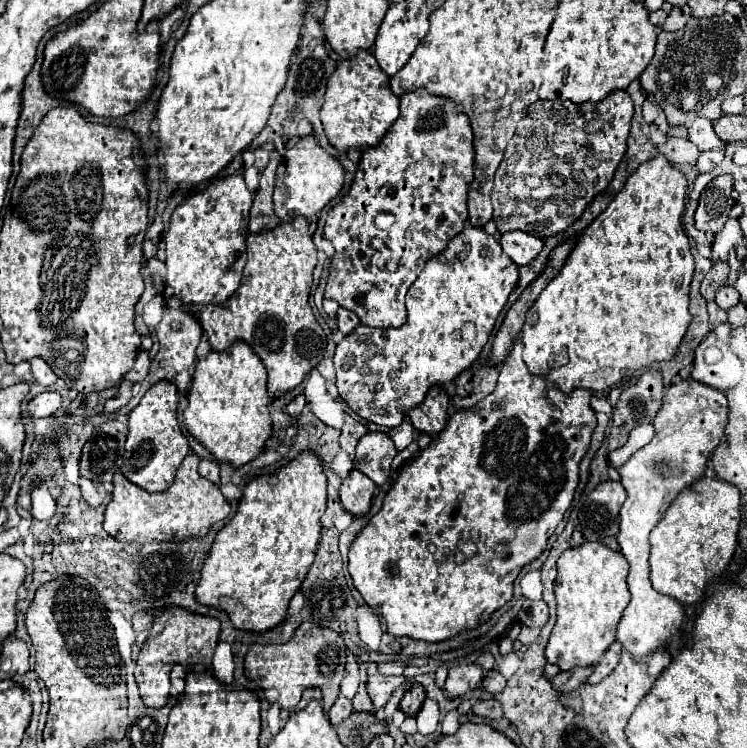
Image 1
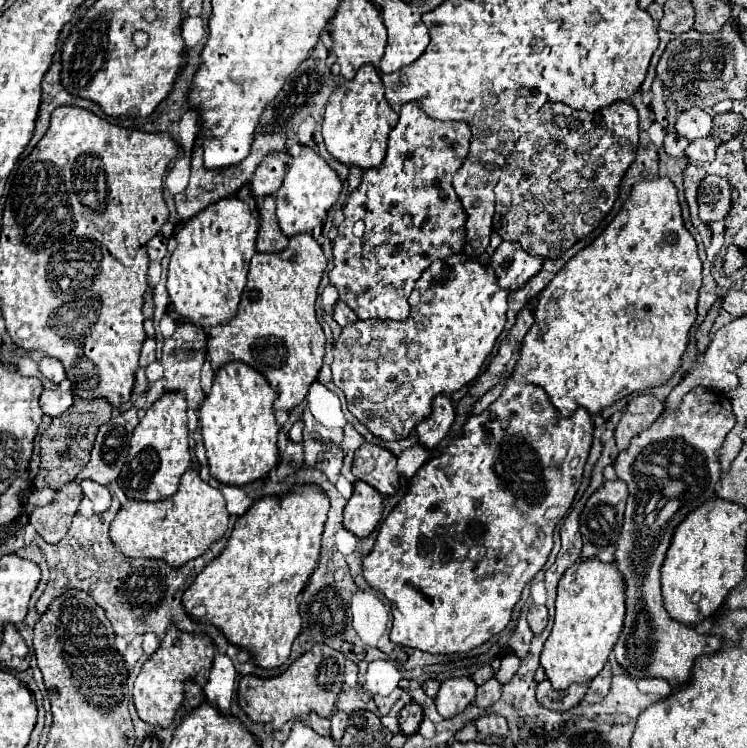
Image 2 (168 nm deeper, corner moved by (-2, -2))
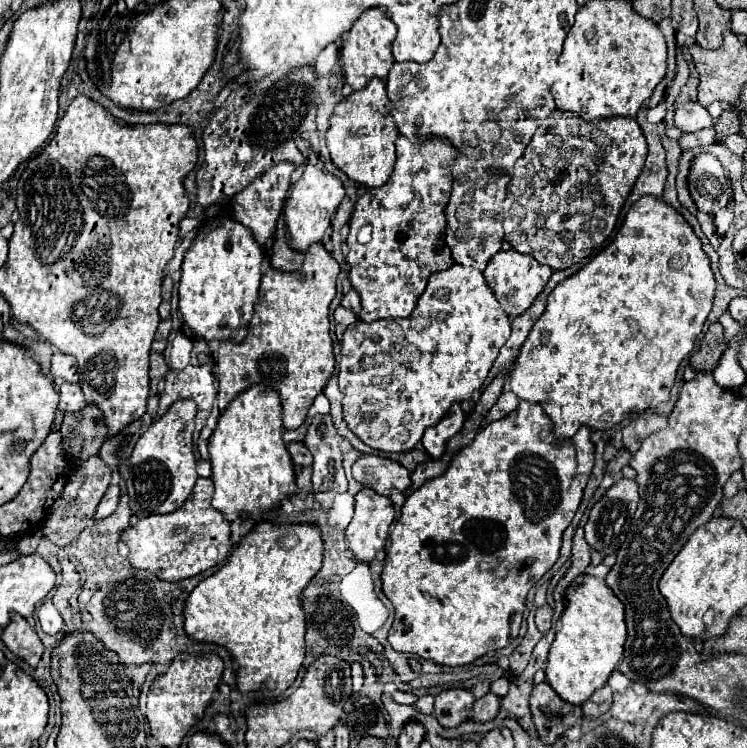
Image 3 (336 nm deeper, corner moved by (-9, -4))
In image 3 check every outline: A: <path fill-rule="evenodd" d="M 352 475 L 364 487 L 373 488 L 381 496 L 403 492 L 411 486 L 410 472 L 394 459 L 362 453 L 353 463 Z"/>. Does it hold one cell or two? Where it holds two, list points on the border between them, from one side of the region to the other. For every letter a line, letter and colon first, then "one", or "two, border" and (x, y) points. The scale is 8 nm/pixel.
A: one

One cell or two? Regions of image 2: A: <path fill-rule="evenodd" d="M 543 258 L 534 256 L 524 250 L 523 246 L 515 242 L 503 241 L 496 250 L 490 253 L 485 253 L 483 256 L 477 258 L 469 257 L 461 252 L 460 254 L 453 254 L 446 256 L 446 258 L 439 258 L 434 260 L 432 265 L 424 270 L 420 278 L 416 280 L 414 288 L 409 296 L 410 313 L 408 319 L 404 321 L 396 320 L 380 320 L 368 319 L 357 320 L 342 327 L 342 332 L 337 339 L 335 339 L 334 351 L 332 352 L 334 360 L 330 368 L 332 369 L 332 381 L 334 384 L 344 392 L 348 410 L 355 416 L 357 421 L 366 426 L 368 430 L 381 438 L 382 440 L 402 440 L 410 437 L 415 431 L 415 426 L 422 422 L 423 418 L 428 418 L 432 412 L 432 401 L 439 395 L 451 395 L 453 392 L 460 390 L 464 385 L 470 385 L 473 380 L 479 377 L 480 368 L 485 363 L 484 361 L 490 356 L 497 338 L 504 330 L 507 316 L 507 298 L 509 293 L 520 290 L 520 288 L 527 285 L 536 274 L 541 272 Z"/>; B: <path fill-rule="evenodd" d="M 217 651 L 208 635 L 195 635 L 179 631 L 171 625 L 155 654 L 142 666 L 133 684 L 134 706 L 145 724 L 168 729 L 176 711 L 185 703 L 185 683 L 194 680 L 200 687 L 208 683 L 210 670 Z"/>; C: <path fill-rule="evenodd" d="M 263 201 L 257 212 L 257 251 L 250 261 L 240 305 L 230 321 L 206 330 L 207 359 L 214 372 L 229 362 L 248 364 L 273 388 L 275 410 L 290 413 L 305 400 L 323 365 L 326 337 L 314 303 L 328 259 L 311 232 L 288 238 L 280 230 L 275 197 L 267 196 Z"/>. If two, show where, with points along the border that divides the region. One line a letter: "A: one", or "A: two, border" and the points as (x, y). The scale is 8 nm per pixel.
A: two, border (490, 253), (487, 260), (488, 266), (492, 270), (496, 283), (508, 293)
B: one
C: two, border (289, 238), (285, 248), (279, 252), (256, 251)

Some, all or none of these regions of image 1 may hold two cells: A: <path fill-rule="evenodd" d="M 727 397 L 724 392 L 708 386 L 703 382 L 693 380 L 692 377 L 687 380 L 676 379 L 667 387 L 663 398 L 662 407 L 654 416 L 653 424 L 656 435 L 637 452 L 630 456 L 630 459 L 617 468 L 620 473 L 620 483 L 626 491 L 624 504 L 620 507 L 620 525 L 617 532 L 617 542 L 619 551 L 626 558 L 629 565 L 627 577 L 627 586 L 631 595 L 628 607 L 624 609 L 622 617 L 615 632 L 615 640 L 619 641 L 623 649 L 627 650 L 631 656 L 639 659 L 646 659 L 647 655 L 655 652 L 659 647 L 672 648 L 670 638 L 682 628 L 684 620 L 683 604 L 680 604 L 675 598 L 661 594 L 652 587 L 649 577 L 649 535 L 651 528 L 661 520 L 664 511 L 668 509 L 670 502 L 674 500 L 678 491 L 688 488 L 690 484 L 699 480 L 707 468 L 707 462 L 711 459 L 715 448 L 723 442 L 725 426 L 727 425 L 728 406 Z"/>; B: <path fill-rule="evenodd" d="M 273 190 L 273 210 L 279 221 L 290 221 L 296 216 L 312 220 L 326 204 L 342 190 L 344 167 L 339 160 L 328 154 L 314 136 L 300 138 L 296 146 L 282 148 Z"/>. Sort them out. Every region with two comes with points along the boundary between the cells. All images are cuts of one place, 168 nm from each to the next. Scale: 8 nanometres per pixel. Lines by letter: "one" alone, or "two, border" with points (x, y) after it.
A: one
B: one

